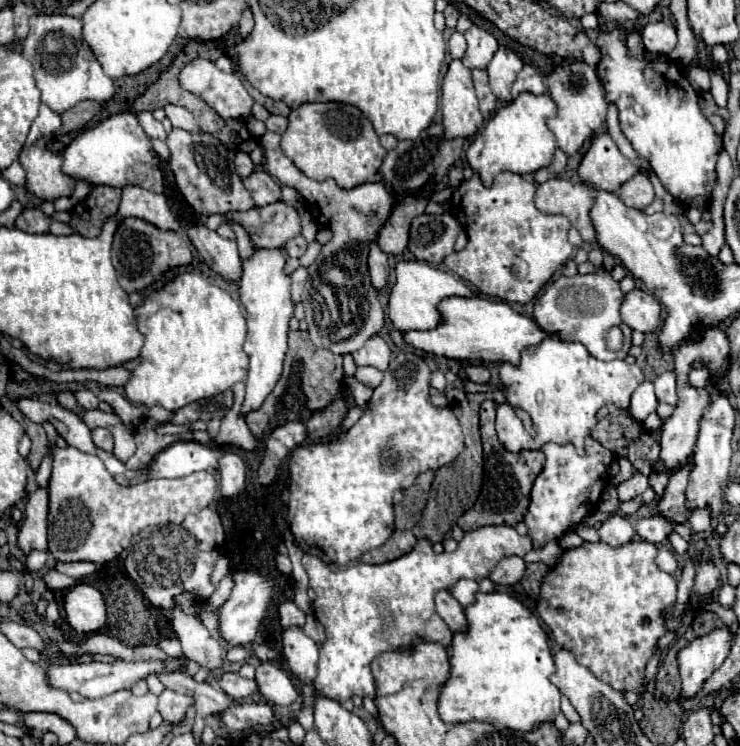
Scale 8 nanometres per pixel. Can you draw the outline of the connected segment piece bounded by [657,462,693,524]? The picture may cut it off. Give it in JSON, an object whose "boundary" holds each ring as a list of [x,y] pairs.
{"boundary":[[[691,462],[683,464],[683,468],[677,468],[677,472],[671,476],[671,480],[667,484],[665,496],[661,498],[661,502],[657,506],[659,514],[671,518],[677,524],[687,524],[687,520],[691,516],[691,510],[685,504],[687,502],[685,490],[687,490],[687,484],[689,484],[691,468],[693,468]]]}

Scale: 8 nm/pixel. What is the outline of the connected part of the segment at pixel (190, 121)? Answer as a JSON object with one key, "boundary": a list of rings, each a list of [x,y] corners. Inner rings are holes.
{"boundary":[[[167,104],[163,110],[165,110],[165,116],[171,120],[173,126],[183,128],[183,130],[187,130],[187,132],[199,132],[199,126],[197,126],[193,114],[191,114],[189,110],[185,110],[183,106]]]}

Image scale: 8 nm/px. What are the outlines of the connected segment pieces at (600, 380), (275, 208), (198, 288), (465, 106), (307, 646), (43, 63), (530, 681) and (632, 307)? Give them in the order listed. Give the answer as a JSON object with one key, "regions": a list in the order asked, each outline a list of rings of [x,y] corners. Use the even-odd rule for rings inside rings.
{"regions":[[[[543,340],[537,346],[525,348],[517,366],[503,364],[499,378],[505,384],[507,404],[511,408],[525,410],[535,426],[535,436],[529,438],[529,448],[541,448],[547,442],[575,444],[583,454],[583,440],[597,424],[597,410],[605,404],[629,406],[631,394],[645,380],[643,372],[635,364],[623,360],[601,362],[593,358],[579,342]]],[[[283,202],[247,212],[231,212],[229,220],[241,222],[257,248],[283,248],[287,240],[301,234],[297,210]]],[[[184,272],[179,274],[179,276],[175,276],[175,278],[171,278],[163,288],[145,294],[143,302],[141,302],[139,306],[135,306],[133,310],[135,310],[135,316],[137,316],[139,332],[145,336],[145,346],[141,348],[141,362],[139,362],[139,366],[131,372],[131,378],[129,378],[129,382],[125,384],[125,396],[127,396],[129,402],[133,402],[133,404],[137,404],[137,406],[145,406],[145,408],[163,406],[165,410],[175,412],[175,410],[179,410],[179,408],[183,408],[183,406],[195,402],[195,400],[211,398],[211,396],[215,396],[215,394],[221,394],[221,392],[229,390],[235,382],[245,380],[245,376],[247,376],[247,364],[249,364],[249,358],[247,358],[247,354],[243,352],[243,344],[245,344],[245,336],[247,336],[247,324],[240,302],[234,300],[229,292],[225,292],[223,288],[213,286],[213,284],[199,272]]],[[[451,60],[441,84],[441,112],[447,138],[471,138],[483,124],[479,100],[471,82],[471,70],[461,60]]],[[[291,626],[283,632],[283,654],[291,672],[301,682],[311,682],[315,678],[319,648],[301,626]]],[[[39,14],[29,20],[29,36],[23,42],[23,56],[35,66],[35,80],[41,90],[41,100],[63,114],[81,100],[107,102],[115,88],[113,80],[103,72],[97,56],[83,38],[83,24],[79,18],[61,14]]],[[[505,592],[475,594],[475,602],[465,608],[467,630],[455,632],[449,652],[451,676],[439,692],[439,716],[447,724],[481,720],[489,722],[495,728],[511,730],[535,730],[541,722],[553,722],[559,714],[561,692],[549,682],[549,676],[555,672],[555,664],[549,652],[547,636],[539,626],[539,620],[515,598]]],[[[631,290],[621,306],[621,320],[637,332],[649,334],[659,332],[661,328],[661,304],[655,296],[645,294],[643,290]]]]}

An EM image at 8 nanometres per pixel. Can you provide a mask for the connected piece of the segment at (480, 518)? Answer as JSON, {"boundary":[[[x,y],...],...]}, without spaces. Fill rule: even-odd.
{"boundary":[[[485,400],[481,404],[481,440],[483,440],[483,454],[485,454],[485,480],[481,494],[471,510],[467,510],[457,524],[469,532],[487,524],[507,524],[515,526],[523,520],[527,506],[529,506],[529,492],[533,486],[533,480],[543,468],[545,456],[543,450],[521,450],[521,452],[509,452],[497,438],[495,432],[495,410],[497,404],[493,400]]]}

